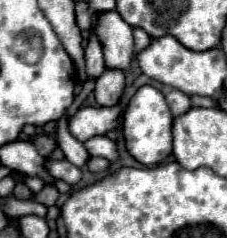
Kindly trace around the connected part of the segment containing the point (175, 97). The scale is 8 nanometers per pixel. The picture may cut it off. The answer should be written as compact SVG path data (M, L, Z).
M171 90L165 98L167 98L167 104L169 104L173 116L181 116L181 114L185 114L191 108L189 96L183 94L183 92L179 92L179 90Z

